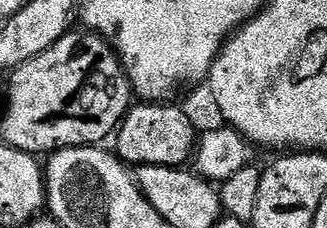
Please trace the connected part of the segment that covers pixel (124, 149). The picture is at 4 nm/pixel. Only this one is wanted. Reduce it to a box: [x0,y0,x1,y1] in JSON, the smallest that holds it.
[114,102,198,166]

